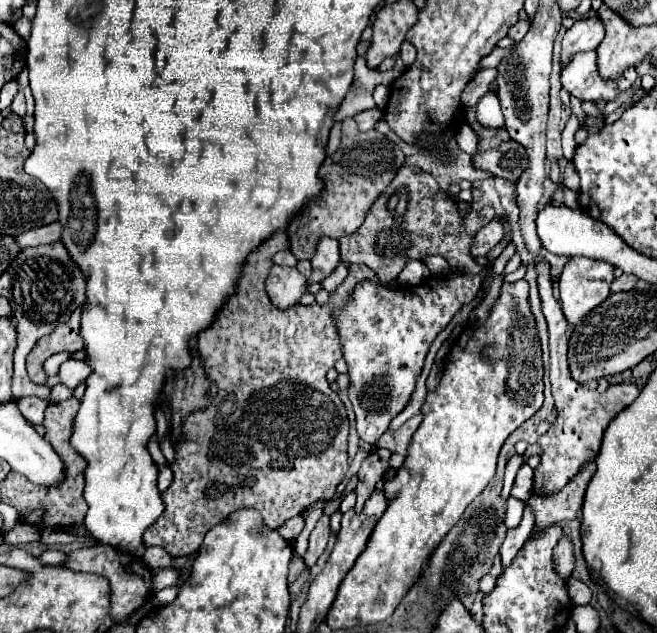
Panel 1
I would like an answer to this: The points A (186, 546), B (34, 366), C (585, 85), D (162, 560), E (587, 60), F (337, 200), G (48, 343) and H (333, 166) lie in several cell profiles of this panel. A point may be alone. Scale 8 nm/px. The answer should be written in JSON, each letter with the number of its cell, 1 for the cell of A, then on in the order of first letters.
{"A":1,"B":2,"C":3,"D":4,"E":3,"F":5,"G":2,"H":5}

